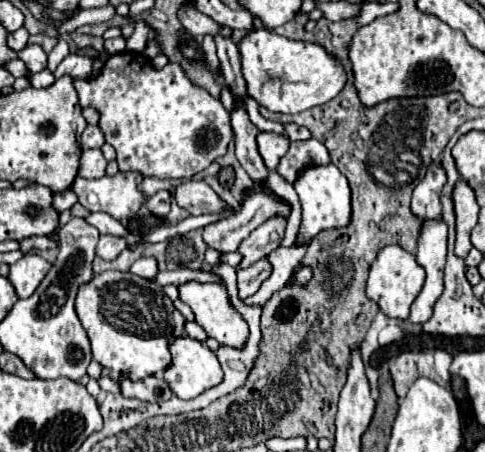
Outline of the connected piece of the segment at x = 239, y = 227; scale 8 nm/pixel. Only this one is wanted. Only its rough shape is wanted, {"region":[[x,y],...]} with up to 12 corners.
{"region":[[255,186],[235,216],[203,228],[209,248],[227,254],[287,204]]}

